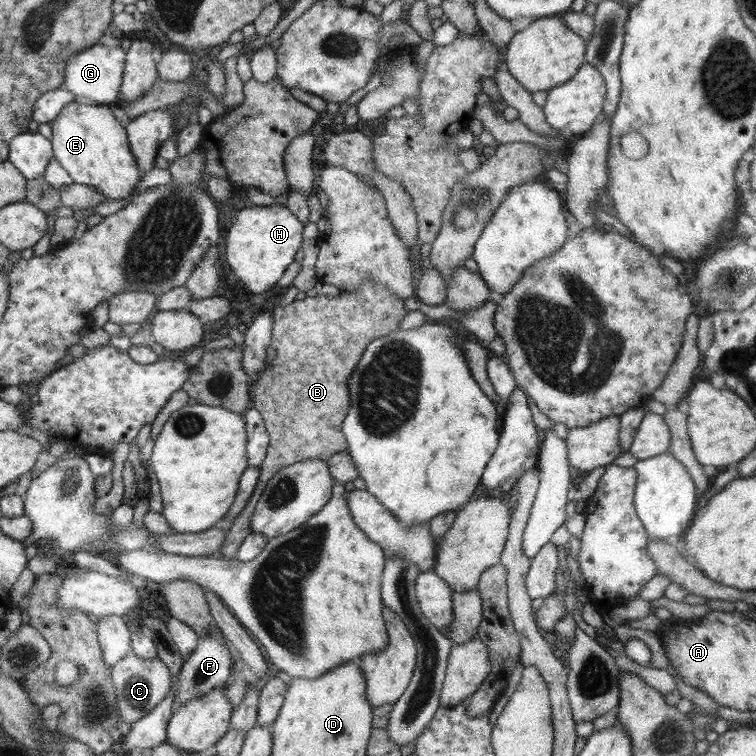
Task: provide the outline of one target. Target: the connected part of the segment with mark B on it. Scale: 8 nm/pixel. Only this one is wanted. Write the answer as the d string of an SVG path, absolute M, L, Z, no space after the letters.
M365 278L359 290L341 290L340 297L305 297L282 309L274 304L271 345L276 350L276 359L266 365L250 390L252 406L265 422L269 445L259 466L256 488L246 508L226 533L224 546L217 554L219 558L236 559L236 550L250 533L252 511L276 472L301 460L328 460L333 454L347 450L342 423L350 404L349 376L364 349L373 340L398 329L407 312L405 299L398 298L387 286L380 286L371 278Z

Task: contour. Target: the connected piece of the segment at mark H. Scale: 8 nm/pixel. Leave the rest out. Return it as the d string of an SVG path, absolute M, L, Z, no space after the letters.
M279 203L240 209L240 212L233 216L233 222L226 234L226 264L248 288L248 292L266 293L282 278L288 265L295 261L294 255L303 242L303 228L304 224Z

